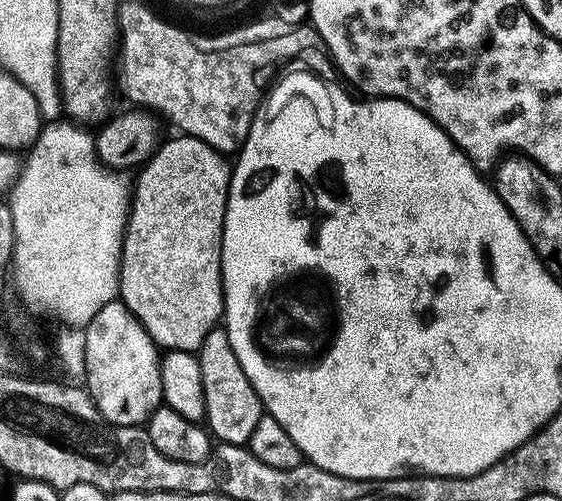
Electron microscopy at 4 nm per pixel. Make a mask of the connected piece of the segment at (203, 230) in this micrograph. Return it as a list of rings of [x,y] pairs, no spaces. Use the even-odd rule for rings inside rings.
[[[173,136],[170,140],[162,141],[149,161],[144,163],[136,171],[135,181],[132,183],[133,196],[129,203],[129,219],[125,225],[125,239],[121,245],[121,288],[119,291],[120,301],[131,311],[143,324],[143,328],[151,336],[151,340],[162,351],[166,350],[192,350],[200,351],[203,340],[212,330],[218,329],[222,321],[225,309],[223,308],[223,284],[221,283],[221,241],[223,240],[223,220],[227,212],[227,196],[231,184],[231,162],[220,150],[216,150],[211,144],[207,144],[198,138],[188,136]]]

